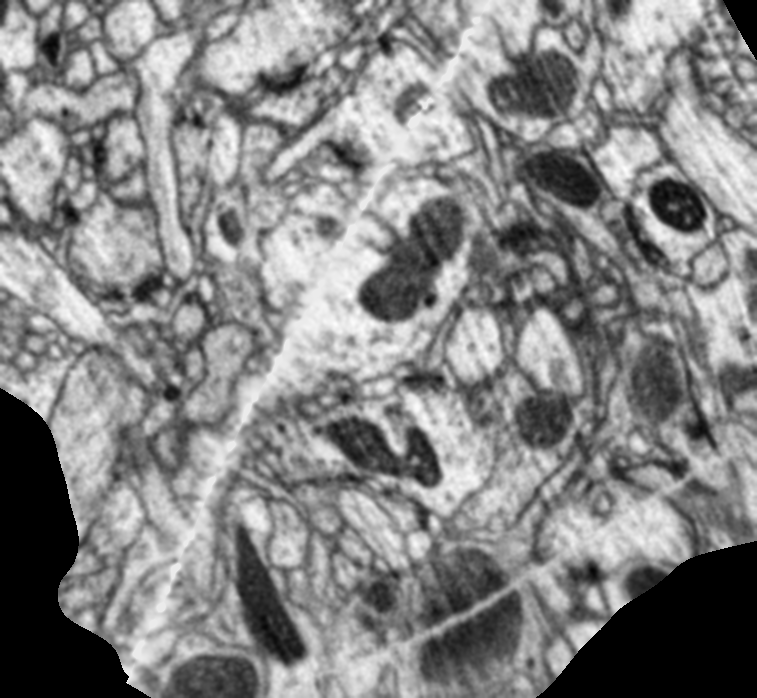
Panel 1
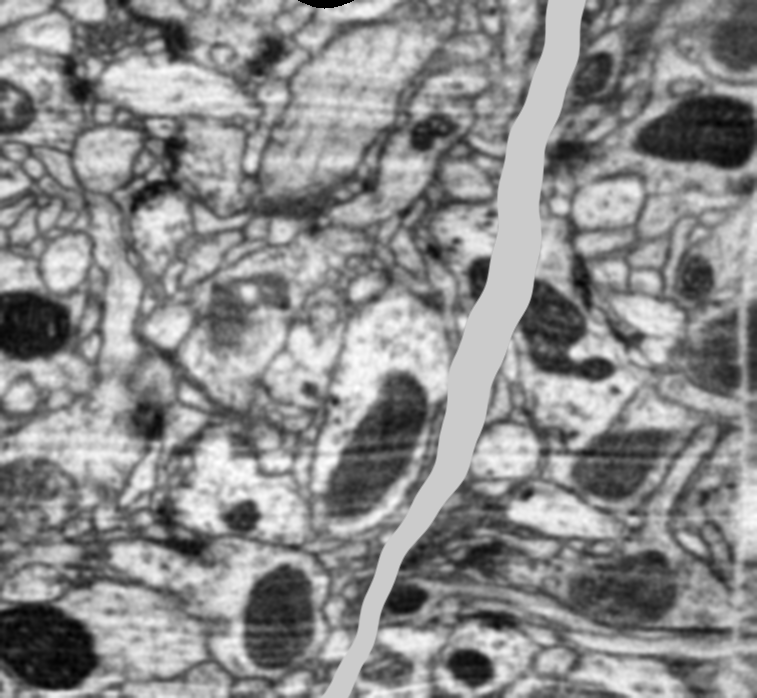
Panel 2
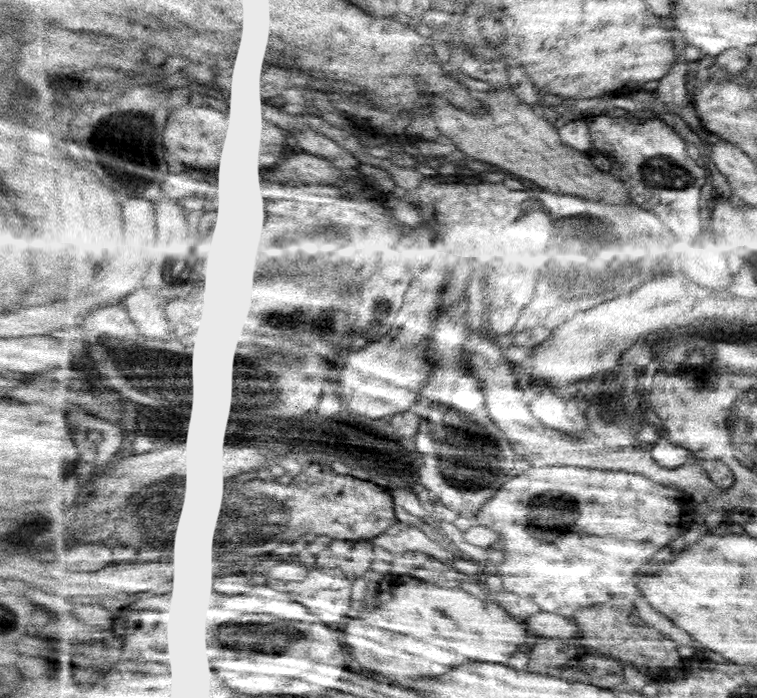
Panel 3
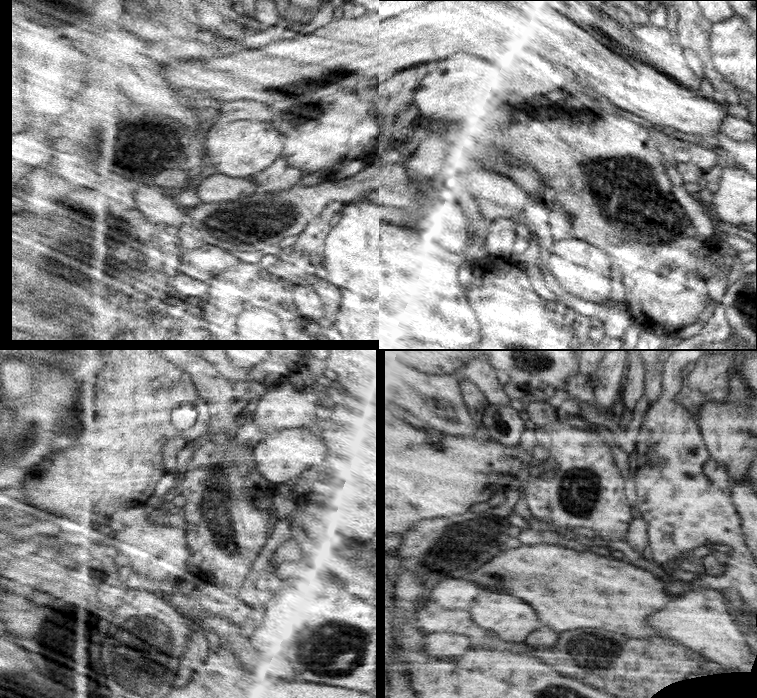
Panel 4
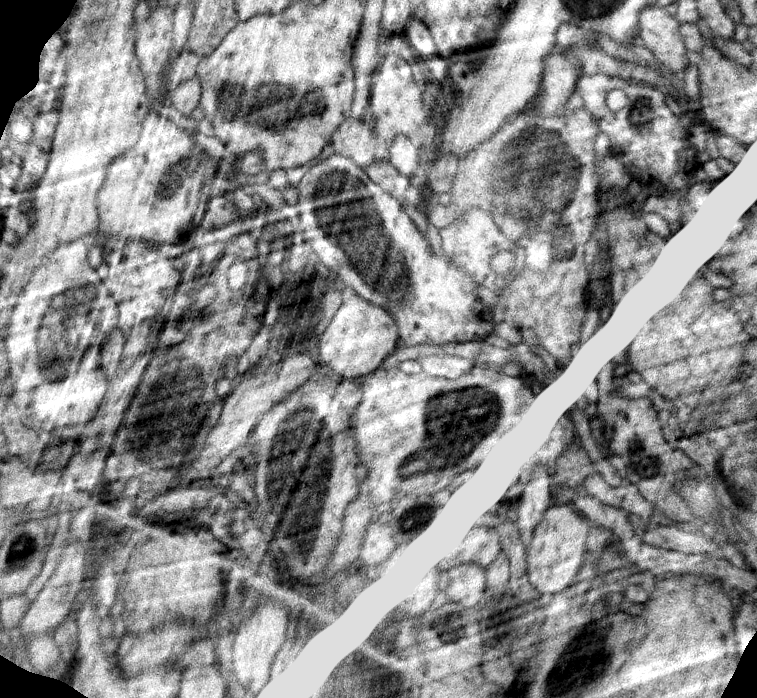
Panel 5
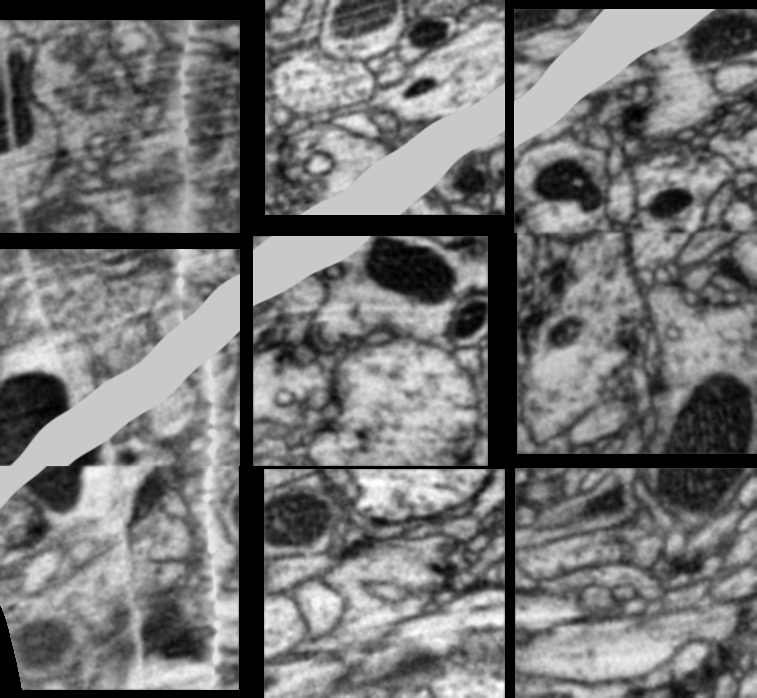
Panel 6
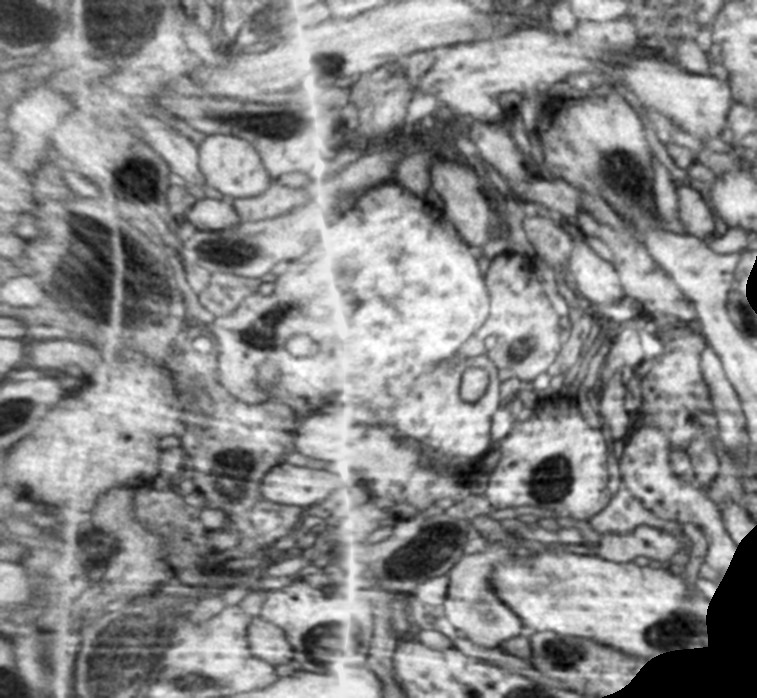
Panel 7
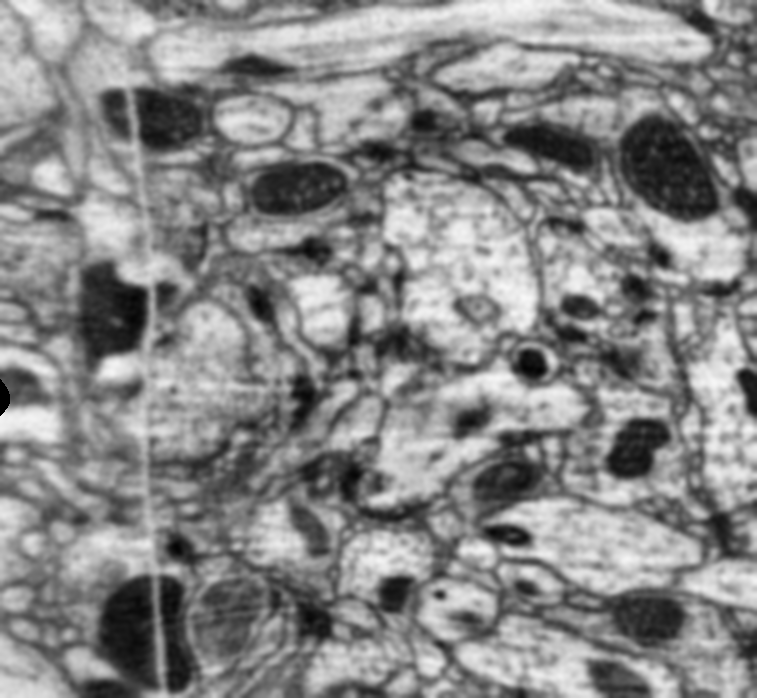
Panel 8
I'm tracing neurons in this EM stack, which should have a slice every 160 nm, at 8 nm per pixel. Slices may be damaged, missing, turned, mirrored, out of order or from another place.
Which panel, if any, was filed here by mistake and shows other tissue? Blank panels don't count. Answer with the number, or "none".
none

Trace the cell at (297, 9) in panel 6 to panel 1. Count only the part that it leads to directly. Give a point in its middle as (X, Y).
(709, 263)

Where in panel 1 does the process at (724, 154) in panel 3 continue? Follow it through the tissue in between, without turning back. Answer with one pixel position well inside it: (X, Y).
(129, 23)

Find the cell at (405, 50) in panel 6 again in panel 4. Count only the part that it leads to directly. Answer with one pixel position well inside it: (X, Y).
(513, 620)

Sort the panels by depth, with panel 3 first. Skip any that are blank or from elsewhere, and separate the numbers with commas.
3, 5, 2, 1, 7, 4, 8, 6

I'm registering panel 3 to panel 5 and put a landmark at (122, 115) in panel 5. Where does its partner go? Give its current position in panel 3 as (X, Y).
(493, 676)

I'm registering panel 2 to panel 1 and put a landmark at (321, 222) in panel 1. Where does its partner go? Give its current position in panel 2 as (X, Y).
(292, 381)

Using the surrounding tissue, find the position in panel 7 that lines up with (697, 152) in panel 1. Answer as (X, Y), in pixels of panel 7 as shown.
(367, 688)

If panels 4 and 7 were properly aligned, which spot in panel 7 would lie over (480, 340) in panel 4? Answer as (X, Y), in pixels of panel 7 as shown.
(495, 333)

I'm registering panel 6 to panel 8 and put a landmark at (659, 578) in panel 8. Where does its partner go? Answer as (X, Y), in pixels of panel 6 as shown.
(537, 46)

